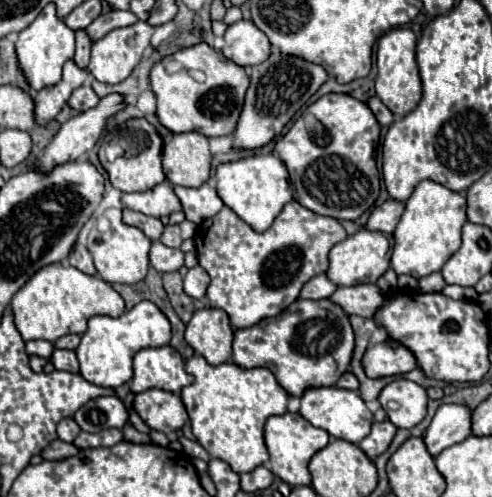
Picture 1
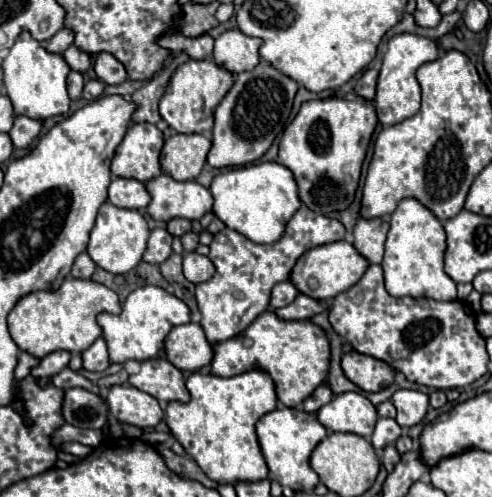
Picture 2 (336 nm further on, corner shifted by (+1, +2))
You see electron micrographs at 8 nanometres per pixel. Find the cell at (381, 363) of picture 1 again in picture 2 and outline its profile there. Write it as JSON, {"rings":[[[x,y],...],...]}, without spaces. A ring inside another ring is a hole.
{"rings":[[[359,352],[345,354],[341,366],[345,376],[365,392],[379,392],[395,378],[395,370],[387,362]]]}

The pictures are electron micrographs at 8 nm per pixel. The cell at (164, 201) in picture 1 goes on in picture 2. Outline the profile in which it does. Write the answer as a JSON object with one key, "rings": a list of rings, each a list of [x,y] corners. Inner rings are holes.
{"rings":[[[115,178],[109,186],[109,202],[119,208],[131,210],[145,210],[151,202],[151,196],[139,180],[121,180]]]}

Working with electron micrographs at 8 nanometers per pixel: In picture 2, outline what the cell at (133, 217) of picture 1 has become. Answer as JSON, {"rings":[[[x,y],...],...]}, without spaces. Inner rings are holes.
{"rings":[[[173,218],[173,220],[167,222],[165,228],[167,228],[167,232],[169,232],[171,236],[183,236],[185,232],[191,230],[191,222],[185,220],[185,218]]]}

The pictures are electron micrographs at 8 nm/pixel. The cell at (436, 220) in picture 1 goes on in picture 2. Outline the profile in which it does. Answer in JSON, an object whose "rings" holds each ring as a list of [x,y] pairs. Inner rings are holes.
{"rings":[[[405,198],[391,214],[391,228],[385,242],[385,288],[391,296],[425,296],[433,300],[457,300],[457,284],[445,274],[443,258],[447,234],[443,222],[415,198]]]}

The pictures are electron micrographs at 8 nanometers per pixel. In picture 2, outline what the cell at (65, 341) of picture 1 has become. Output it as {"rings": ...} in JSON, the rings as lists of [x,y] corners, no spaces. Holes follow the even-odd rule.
{"rings":[[[55,350],[51,354],[47,354],[45,358],[39,360],[39,366],[33,368],[33,376],[39,380],[39,384],[47,384],[49,376],[53,376],[53,372],[61,372],[61,368],[65,368],[71,360],[71,352],[67,350]]]}

